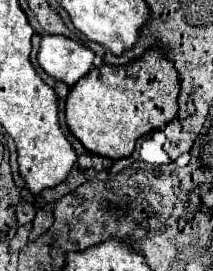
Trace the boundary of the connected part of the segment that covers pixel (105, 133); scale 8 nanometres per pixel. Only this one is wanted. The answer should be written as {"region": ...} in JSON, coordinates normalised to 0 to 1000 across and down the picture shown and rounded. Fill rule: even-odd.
{"region":[[[737,185],[690,192],[671,214],[634,221],[606,244],[474,244],[474,251],[437,251],[418,258],[324,339],[315,354],[315,384],[305,384],[305,435],[315,435],[315,465],[343,487],[343,502],[437,568],[455,576],[493,576],[521,590],[559,590],[587,576],[624,568],[634,524],[718,487],[718,480],[756,480],[775,458],[793,458],[793,443],[812,443],[812,428],[831,421],[831,354],[840,354],[840,280],[831,258],[812,251],[812,236]]]}

